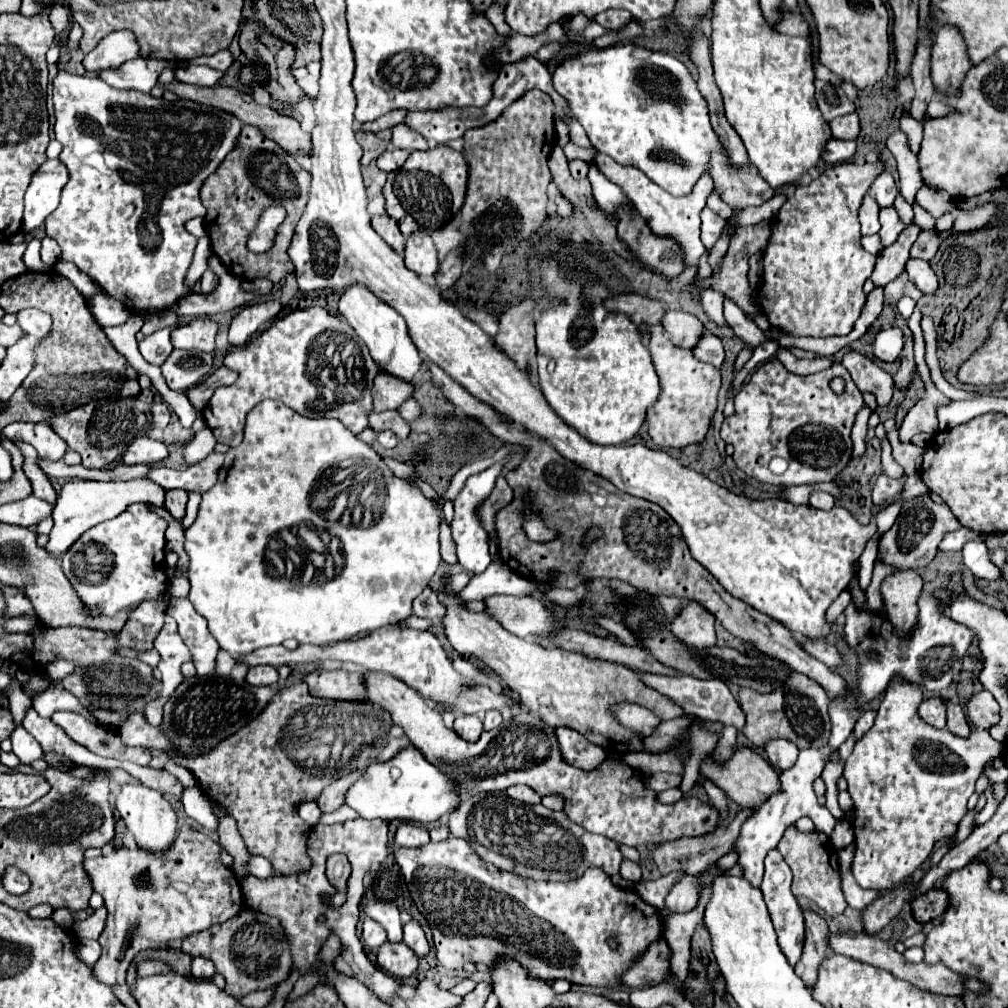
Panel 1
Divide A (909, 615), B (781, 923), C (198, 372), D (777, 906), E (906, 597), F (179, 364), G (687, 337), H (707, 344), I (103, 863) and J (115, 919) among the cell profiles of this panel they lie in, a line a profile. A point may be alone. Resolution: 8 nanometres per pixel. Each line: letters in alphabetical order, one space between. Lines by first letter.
A E
B D
C F
G
H
I J

